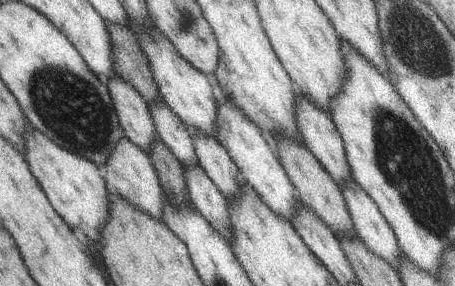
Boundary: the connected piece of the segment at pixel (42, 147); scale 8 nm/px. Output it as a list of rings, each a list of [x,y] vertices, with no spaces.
[[[31,127],[24,136],[23,154],[31,174],[37,179],[55,212],[68,225],[74,227],[85,223],[89,228],[100,231],[109,214],[109,192],[105,179],[99,174],[96,164],[60,147],[42,132]]]

